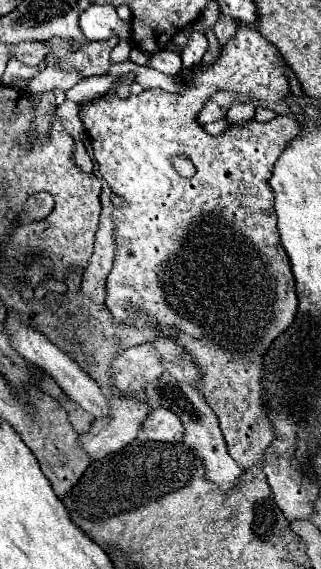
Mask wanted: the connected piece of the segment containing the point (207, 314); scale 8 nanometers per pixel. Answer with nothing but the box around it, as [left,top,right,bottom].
[80,25,300,469]

